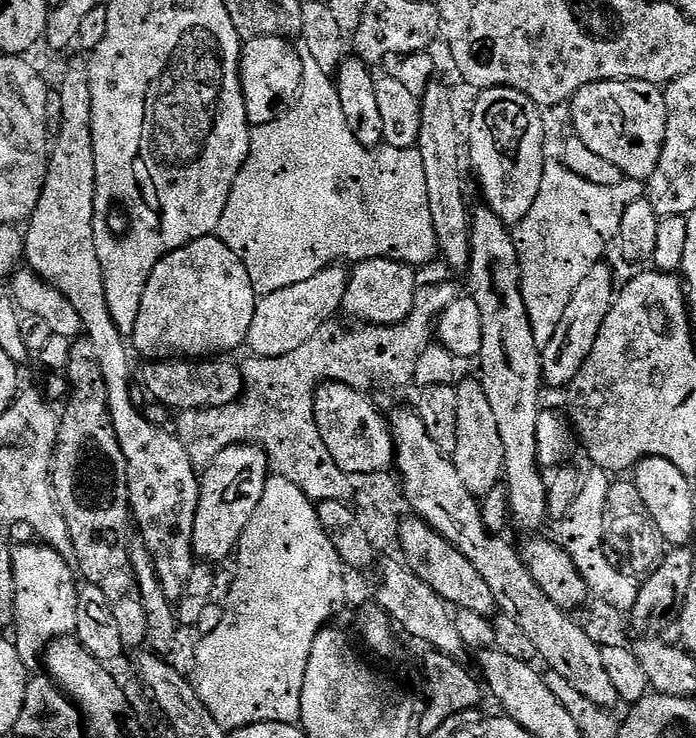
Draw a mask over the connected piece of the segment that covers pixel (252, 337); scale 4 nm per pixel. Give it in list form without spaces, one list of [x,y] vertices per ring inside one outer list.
[[[343,267],[323,268],[304,282],[294,282],[294,286],[286,286],[268,296],[259,297],[248,322],[247,351],[253,357],[270,359],[301,350],[303,343],[312,338],[320,326],[333,319],[332,312],[341,311],[350,276],[340,268]]]

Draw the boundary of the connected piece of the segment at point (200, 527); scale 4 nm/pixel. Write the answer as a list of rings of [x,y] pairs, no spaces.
[[[235,444],[228,449],[222,450],[214,458],[211,465],[203,469],[200,481],[200,496],[196,504],[202,504],[202,510],[196,510],[198,514],[198,524],[192,524],[192,538],[190,541],[191,551],[197,557],[201,554],[210,554],[210,562],[220,562],[223,556],[231,557],[234,549],[240,543],[240,535],[243,534],[244,528],[256,510],[248,508],[220,508],[222,498],[226,496],[224,488],[228,488],[232,482],[238,482],[242,476],[256,476],[250,470],[242,470],[242,452],[248,449],[248,444]]]

